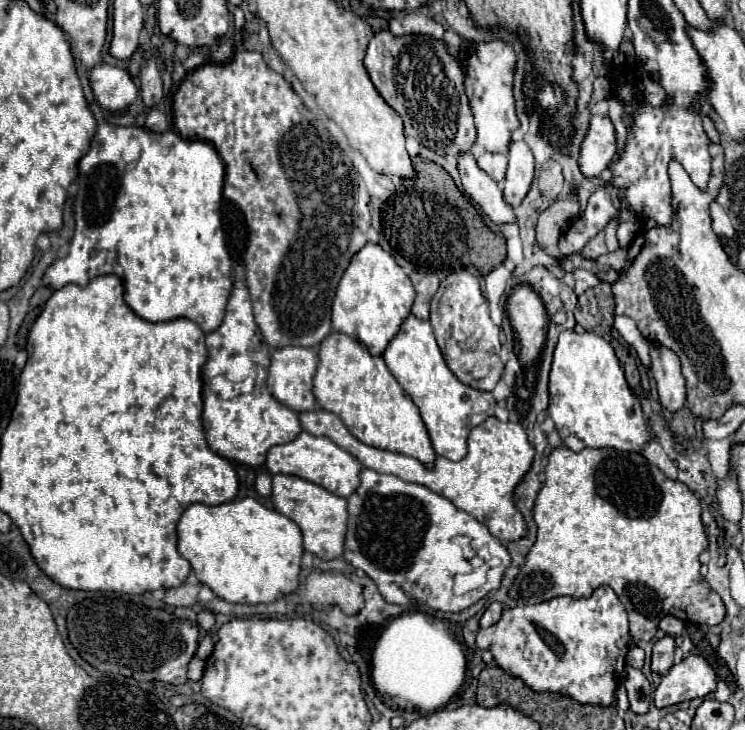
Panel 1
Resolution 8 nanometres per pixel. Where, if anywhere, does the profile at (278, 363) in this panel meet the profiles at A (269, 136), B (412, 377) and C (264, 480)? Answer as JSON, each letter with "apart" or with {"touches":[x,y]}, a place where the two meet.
{"A":{"touches":[294,345]},"B":"apart","C":"apart"}

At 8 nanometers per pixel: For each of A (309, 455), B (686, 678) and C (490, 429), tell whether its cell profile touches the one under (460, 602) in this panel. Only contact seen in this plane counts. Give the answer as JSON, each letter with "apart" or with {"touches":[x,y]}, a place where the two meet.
{"A":{"touches":[359,483]},"B":"apart","C":{"touches":[442,496]}}

